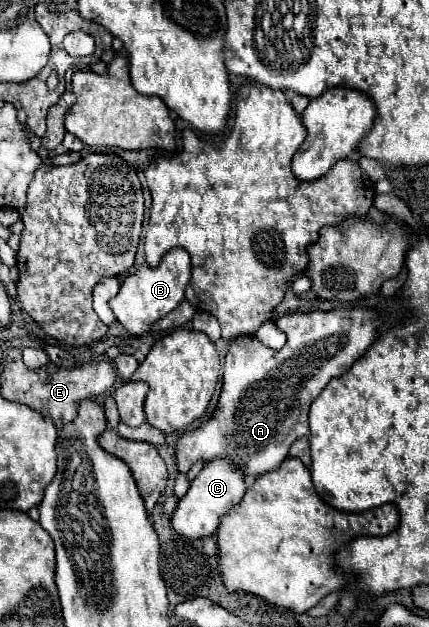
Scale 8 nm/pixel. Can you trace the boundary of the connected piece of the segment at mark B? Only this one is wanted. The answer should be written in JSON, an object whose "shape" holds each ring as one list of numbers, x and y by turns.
{"shape":[[172,248,158,264,158,268,150,268,148,264,140,266,134,274,128,274,120,286,120,292,110,300,110,308,116,316,116,320,132,334,132,336,144,336,150,332,150,326,164,318,168,312,172,312,182,300,184,300,184,290,186,290,186,284,190,282,190,254,184,250,184,248]]}

